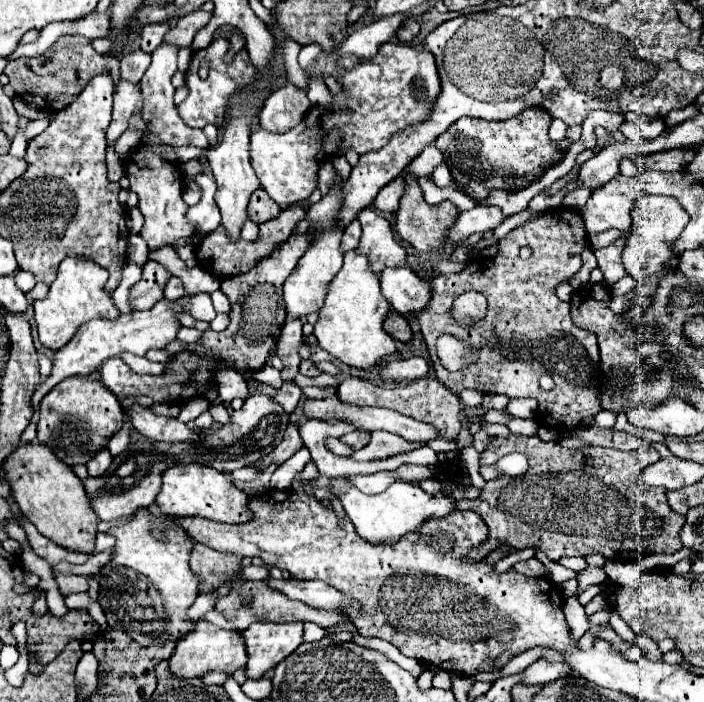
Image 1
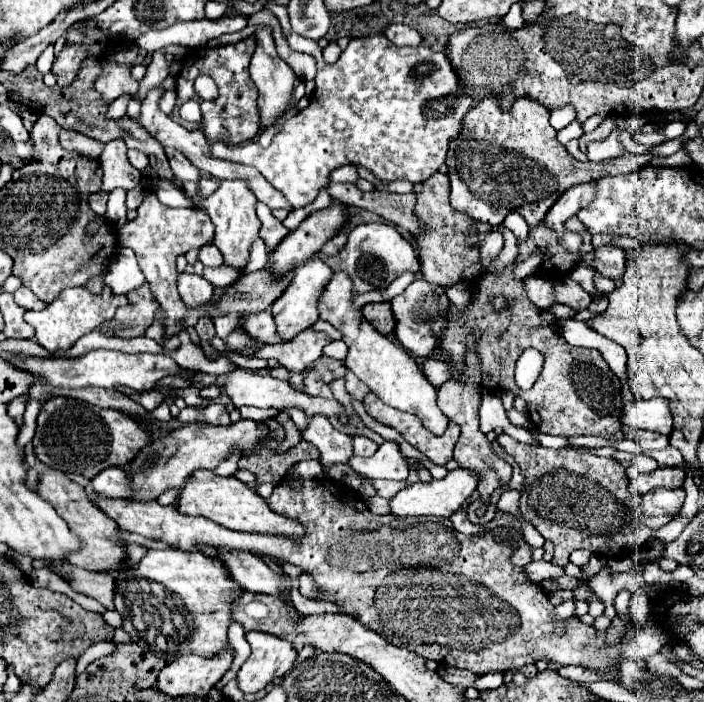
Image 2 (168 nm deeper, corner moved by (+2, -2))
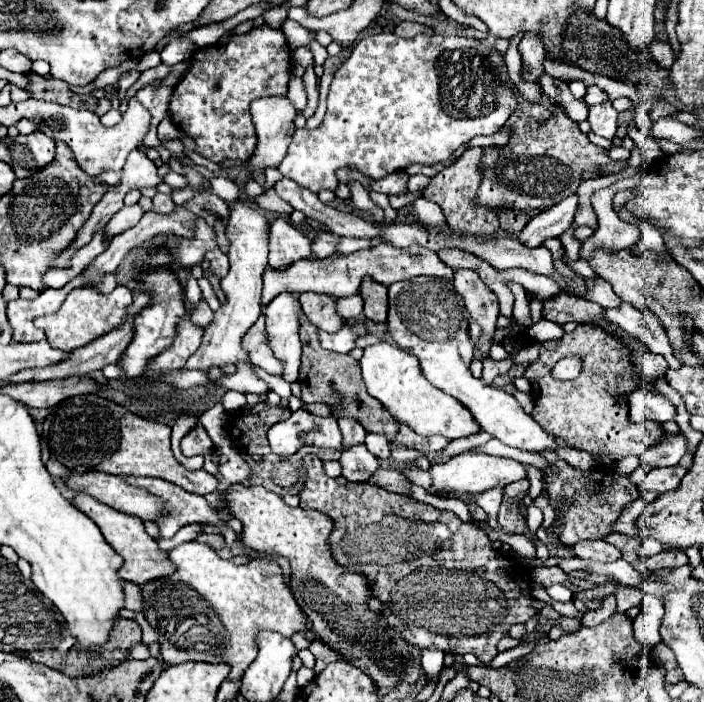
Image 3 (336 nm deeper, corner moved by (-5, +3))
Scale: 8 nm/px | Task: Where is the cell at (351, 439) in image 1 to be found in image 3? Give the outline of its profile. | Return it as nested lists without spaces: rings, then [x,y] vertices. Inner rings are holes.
[[[367,434],[365,446],[367,446],[367,450],[373,456],[377,456],[381,460],[387,460],[389,458],[389,440],[385,436],[381,436],[381,434]]]

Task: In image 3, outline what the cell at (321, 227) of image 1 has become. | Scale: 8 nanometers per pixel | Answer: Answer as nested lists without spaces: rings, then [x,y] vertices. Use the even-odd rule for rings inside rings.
[[[281,292],[265,308],[265,318],[267,318],[269,346],[273,354],[285,362],[283,378],[287,382],[295,382],[299,360],[301,360],[301,342],[299,342],[301,304],[299,304],[299,298],[291,292]]]

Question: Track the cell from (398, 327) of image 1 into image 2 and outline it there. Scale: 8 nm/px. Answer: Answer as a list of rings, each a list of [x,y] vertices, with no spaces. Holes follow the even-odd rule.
[[[368,303],[362,307],[362,315],[366,321],[370,321],[382,335],[390,335],[394,329],[394,317],[390,303]]]

